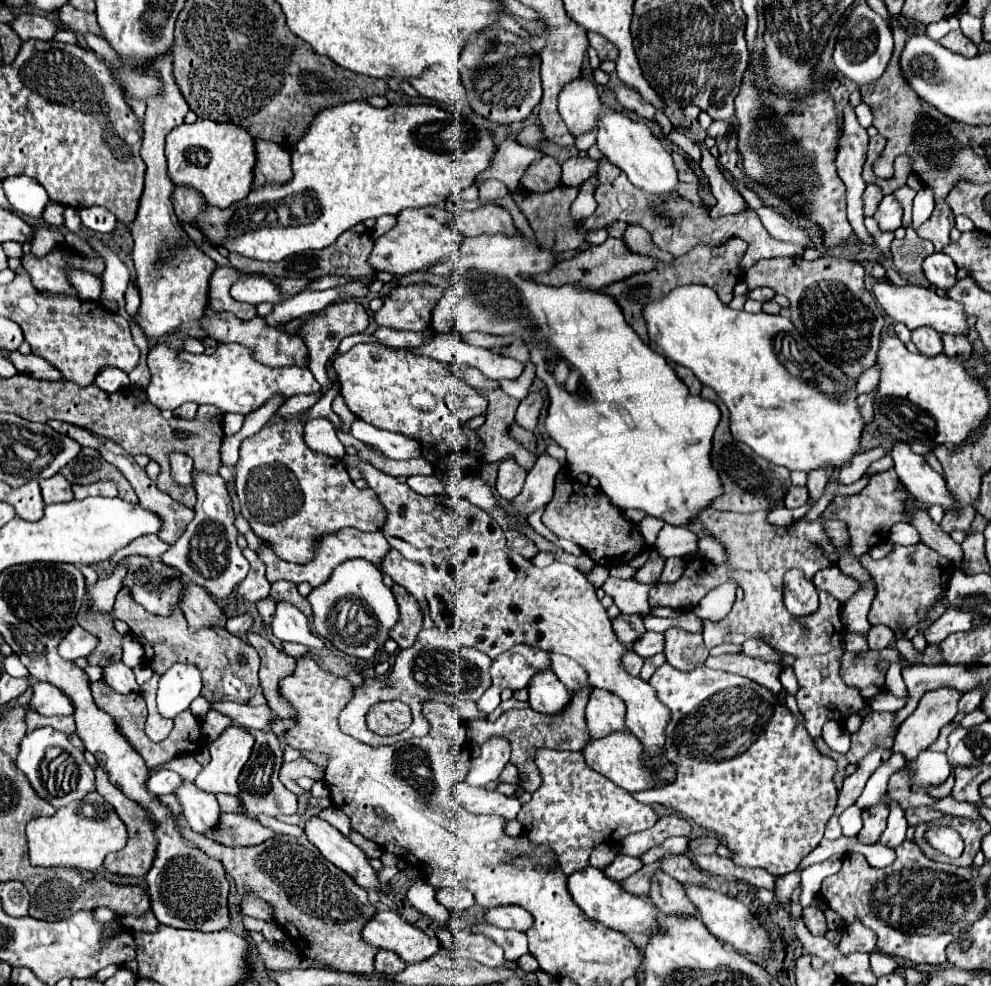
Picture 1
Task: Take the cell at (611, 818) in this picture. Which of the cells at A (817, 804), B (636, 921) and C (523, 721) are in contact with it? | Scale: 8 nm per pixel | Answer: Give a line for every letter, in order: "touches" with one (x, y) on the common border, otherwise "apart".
A: touches (642, 802)
B: touches (578, 870)
C: touches (539, 768)

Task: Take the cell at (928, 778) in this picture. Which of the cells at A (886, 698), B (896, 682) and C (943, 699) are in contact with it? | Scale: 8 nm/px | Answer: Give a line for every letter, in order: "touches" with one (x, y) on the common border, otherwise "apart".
A: apart
B: apart
C: touches (917, 753)

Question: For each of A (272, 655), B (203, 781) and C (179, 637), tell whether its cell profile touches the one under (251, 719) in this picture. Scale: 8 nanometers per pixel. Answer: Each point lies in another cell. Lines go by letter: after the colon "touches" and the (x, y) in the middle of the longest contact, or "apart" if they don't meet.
A: touches (272, 710)
B: touches (239, 725)
C: touches (230, 700)

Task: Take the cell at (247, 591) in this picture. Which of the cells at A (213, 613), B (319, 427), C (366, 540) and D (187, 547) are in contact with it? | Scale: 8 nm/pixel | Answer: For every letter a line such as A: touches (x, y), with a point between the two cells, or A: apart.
A: apart
B: apart
C: touches (265, 567)
D: touches (248, 570)

